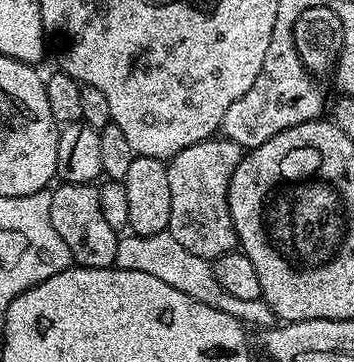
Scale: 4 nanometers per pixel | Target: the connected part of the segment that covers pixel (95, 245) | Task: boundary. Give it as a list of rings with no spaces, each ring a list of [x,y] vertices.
[[[66,183],[52,188],[51,225],[67,245],[73,263],[78,267],[112,267],[119,232],[103,221],[103,209],[99,209],[99,193],[93,183]]]

